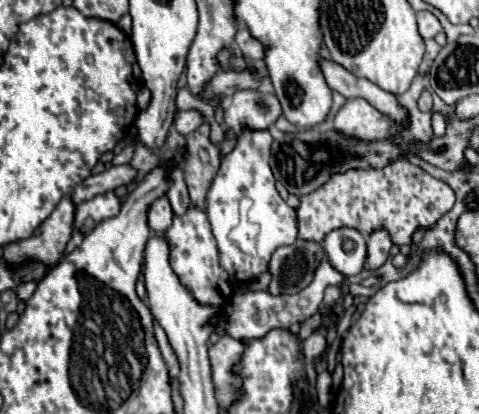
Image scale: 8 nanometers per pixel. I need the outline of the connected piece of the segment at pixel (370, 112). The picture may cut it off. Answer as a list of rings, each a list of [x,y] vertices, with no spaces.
[[[351,98],[335,116],[335,128],[345,136],[361,140],[381,140],[389,136],[393,120],[373,108],[367,100]]]

